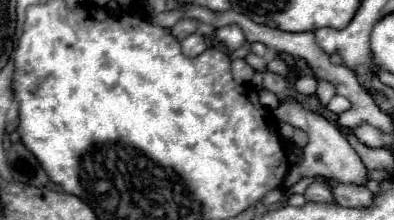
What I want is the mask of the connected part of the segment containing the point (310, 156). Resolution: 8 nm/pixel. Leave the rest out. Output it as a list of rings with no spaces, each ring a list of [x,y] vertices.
[[[292,98],[280,102],[278,108],[274,110],[274,116],[278,122],[286,122],[286,124],[300,128],[308,134],[308,146],[304,148],[304,156],[302,156],[300,166],[290,166],[288,174],[284,176],[282,186],[286,190],[292,188],[302,178],[314,178],[314,176],[326,176],[326,178],[334,178],[340,182],[356,182],[356,184],[366,182],[366,166],[362,164],[362,160],[358,158],[354,148],[348,144],[348,140],[340,134],[340,130],[334,124],[330,124],[324,116],[302,108],[302,104]]]

